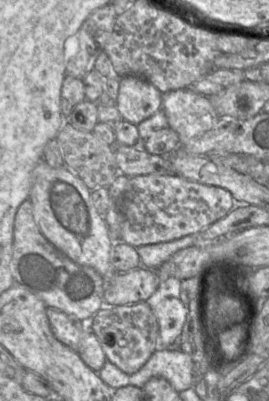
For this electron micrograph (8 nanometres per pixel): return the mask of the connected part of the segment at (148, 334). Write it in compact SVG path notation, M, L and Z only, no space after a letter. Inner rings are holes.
M147 302L119 306L104 305L89 319L106 360L126 374L137 372L160 347L159 324Z

